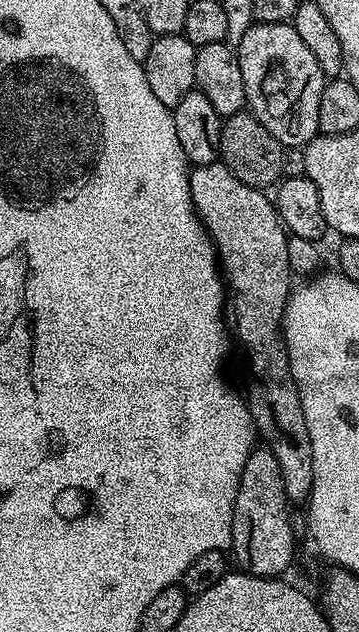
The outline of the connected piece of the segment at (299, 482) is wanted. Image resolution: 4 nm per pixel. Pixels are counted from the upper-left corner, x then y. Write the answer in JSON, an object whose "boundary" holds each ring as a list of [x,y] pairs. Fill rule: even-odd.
{"boundary":[[[214,163],[196,166],[189,174],[189,190],[201,224],[204,225],[217,251],[219,268],[223,274],[224,284],[227,286],[225,315],[228,328],[236,344],[238,341],[249,352],[249,365],[253,368],[254,379],[257,380],[249,385],[249,397],[247,393],[249,416],[253,419],[253,428],[259,434],[260,440],[261,437],[265,440],[262,442],[272,451],[275,459],[279,459],[286,498],[293,503],[308,502],[309,495],[313,492],[313,452],[307,423],[303,419],[297,380],[291,375],[283,336],[283,318],[291,292],[291,284],[289,285],[291,274],[287,259],[287,243],[290,234],[285,224],[281,222],[276,204],[270,198],[268,201],[262,190],[247,187],[247,183],[235,179],[235,175],[231,175],[226,165]]]}

